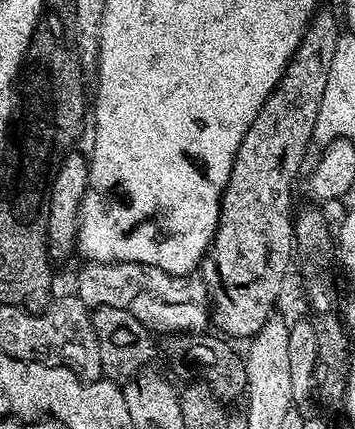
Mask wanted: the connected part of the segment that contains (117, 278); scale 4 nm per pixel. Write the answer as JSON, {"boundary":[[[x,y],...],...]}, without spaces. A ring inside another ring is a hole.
{"boundary":[[[92,261],[83,264],[78,273],[78,288],[76,294],[91,310],[100,307],[120,307],[129,309],[136,295],[147,293],[156,295],[156,299],[164,299],[164,303],[196,303],[206,305],[206,284],[201,276],[185,273],[172,274],[160,267],[152,267],[144,263],[131,261]]]}

